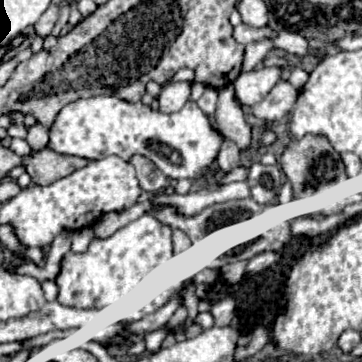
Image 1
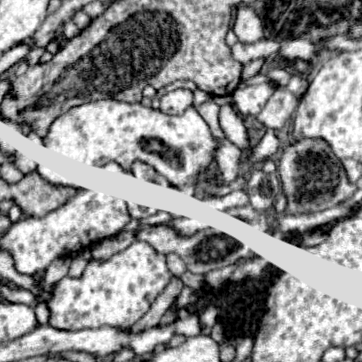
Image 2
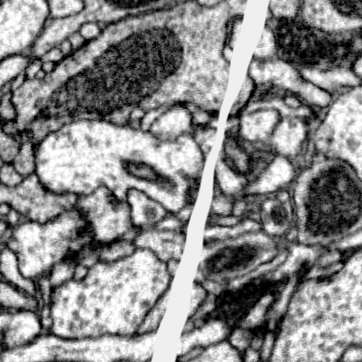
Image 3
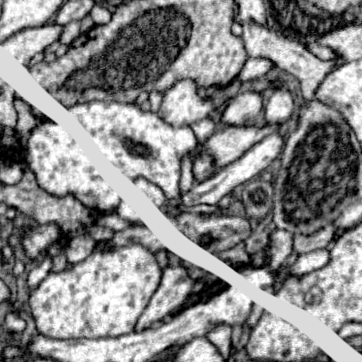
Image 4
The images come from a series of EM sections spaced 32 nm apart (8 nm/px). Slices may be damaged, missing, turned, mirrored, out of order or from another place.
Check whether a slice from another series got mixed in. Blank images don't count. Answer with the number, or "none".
none

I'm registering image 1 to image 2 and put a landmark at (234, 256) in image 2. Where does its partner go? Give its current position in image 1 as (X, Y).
(250, 248)

